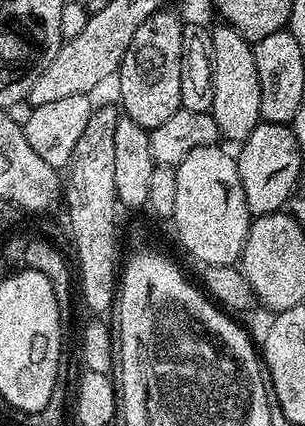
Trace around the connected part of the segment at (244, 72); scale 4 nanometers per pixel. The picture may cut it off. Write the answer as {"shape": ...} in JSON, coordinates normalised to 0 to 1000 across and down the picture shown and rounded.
{"shape":[[[744,56],[698,59],[695,75],[695,157],[702,160],[702,244],[689,261],[695,279],[715,291],[725,326],[751,324],[764,338],[803,333],[833,310],[839,293],[856,286],[852,246],[859,225],[846,207],[846,160],[833,160],[833,122],[826,120],[830,101],[810,99],[807,92],[767,63]]]}

